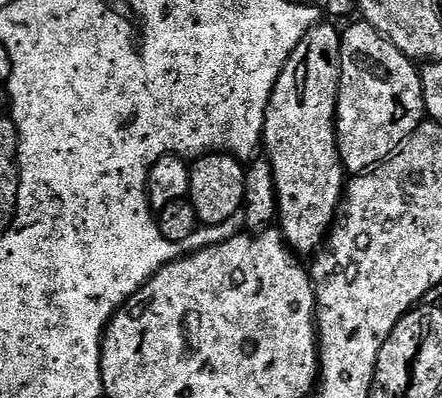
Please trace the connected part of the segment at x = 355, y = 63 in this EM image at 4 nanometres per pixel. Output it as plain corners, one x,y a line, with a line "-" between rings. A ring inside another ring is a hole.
356,21
349,28
341,31
341,80
337,86
337,148
341,154
341,164
344,165
346,172
362,173
374,168
377,164
384,162
393,152
405,142
410,134
416,130
426,118
424,107
423,85
421,84
421,72
418,64
414,60
406,57
391,41
387,41
376,31
373,26
364,21

